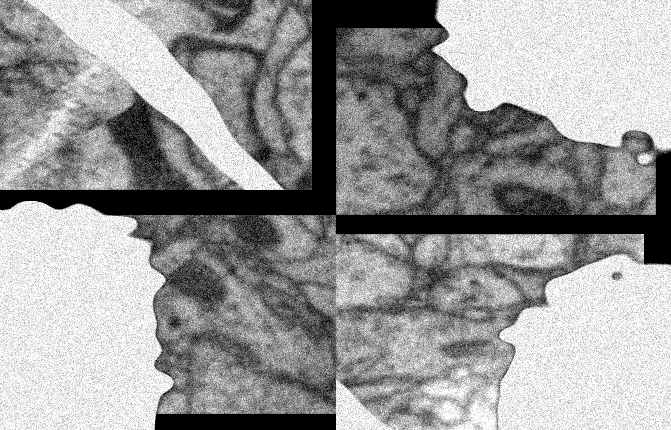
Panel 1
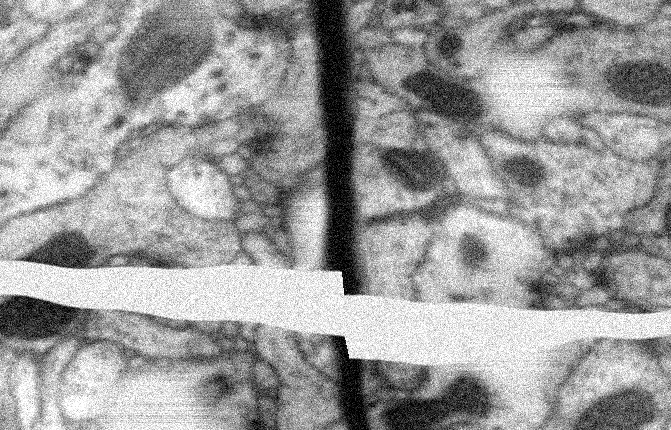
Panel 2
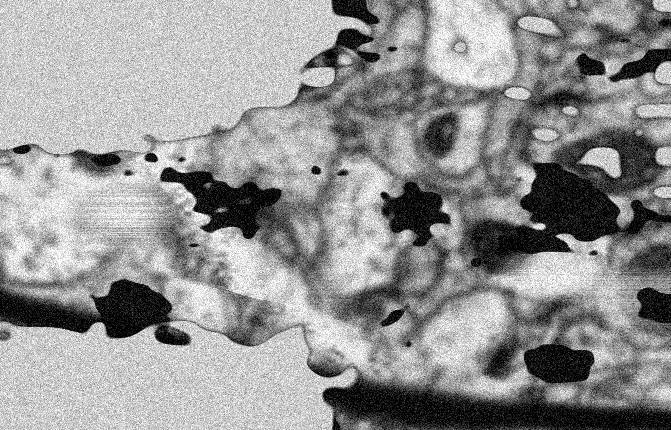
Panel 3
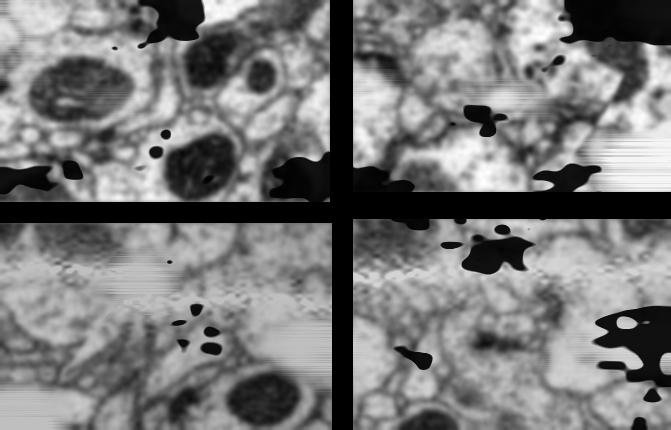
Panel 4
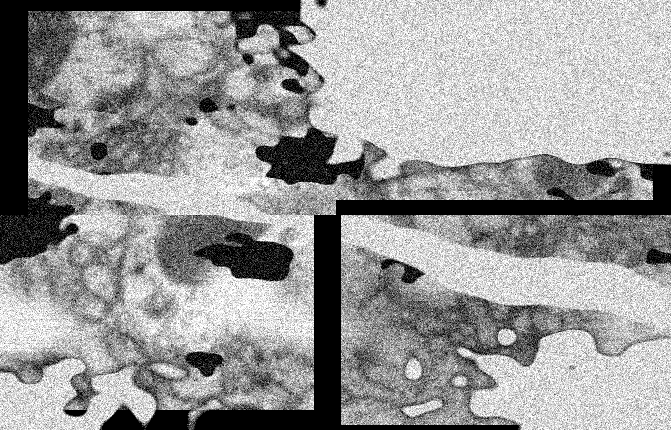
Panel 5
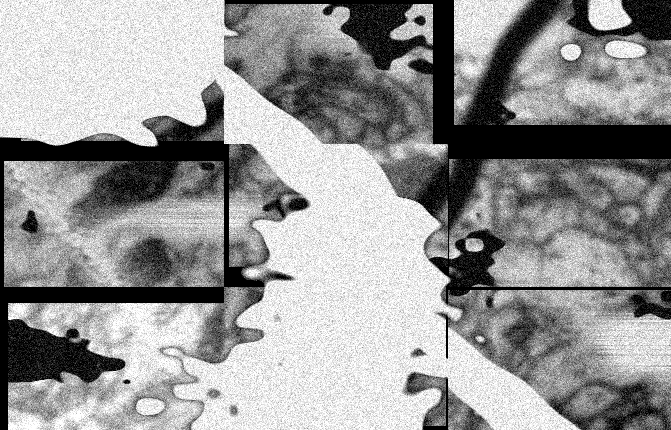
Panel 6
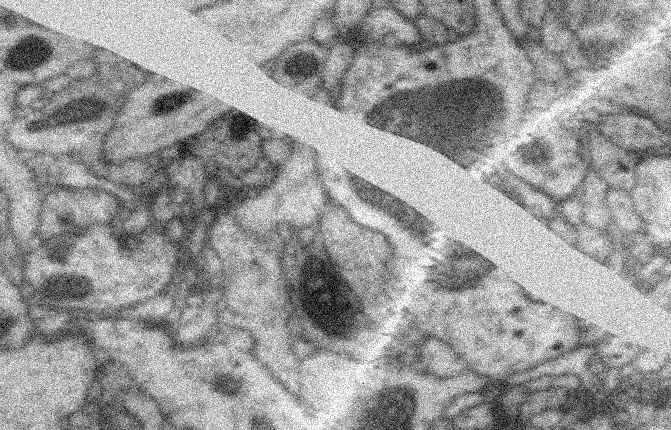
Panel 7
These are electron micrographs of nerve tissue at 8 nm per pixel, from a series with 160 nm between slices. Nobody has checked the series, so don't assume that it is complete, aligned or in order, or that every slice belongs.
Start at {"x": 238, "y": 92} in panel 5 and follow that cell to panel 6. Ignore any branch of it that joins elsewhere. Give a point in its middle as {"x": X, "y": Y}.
{"x": 346, "y": 123}

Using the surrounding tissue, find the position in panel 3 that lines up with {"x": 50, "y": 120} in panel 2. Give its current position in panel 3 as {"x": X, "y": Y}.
{"x": 9, "y": 176}

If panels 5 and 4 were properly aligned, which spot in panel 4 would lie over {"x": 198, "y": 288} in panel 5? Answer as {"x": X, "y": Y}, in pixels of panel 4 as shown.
{"x": 82, "y": 296}

